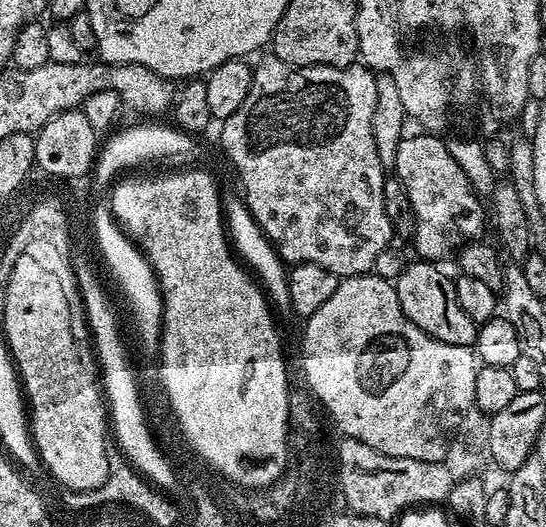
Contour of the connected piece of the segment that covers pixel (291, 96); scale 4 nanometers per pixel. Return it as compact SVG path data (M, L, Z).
M267 54L262 61L252 68L254 77L248 90L248 98L240 102L240 110L227 120L221 121L222 148L228 159L234 163L238 176L242 179L241 191L251 215L258 223L263 234L273 245L287 265L315 264L324 266L324 270L332 270L340 278L360 276L371 271L370 268L382 256L382 251L390 244L394 236L394 224L386 213L386 177L387 173L377 157L376 141L373 138L372 118L376 110L377 82L371 69L355 62L348 68L296 68L293 64L285 64L279 56Z

